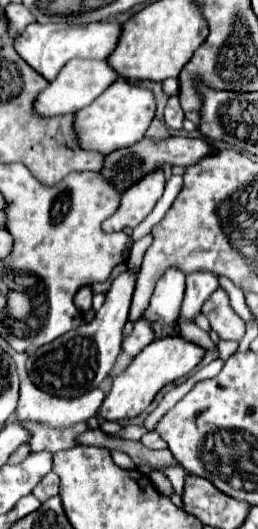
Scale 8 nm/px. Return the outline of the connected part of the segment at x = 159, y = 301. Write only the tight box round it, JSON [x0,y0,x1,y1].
[143,266,185,338]

